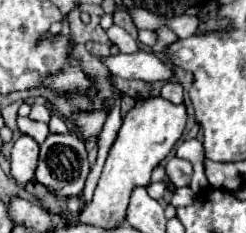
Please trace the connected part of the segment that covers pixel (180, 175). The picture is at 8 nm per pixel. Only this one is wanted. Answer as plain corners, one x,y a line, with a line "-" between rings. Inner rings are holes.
172,157
172,159
168,159
168,163
166,163
166,173
168,173
170,181
172,181
176,187
184,187
184,185
190,185
192,165
186,163
184,159

